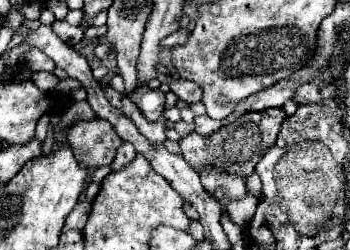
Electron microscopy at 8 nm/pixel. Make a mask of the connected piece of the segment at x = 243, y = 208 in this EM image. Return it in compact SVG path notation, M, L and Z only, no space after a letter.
M246 194L244 200L232 200L226 204L226 210L230 214L230 220L234 224L238 224L240 228L248 228L254 212L256 212L256 206L258 206L258 198L254 194Z

